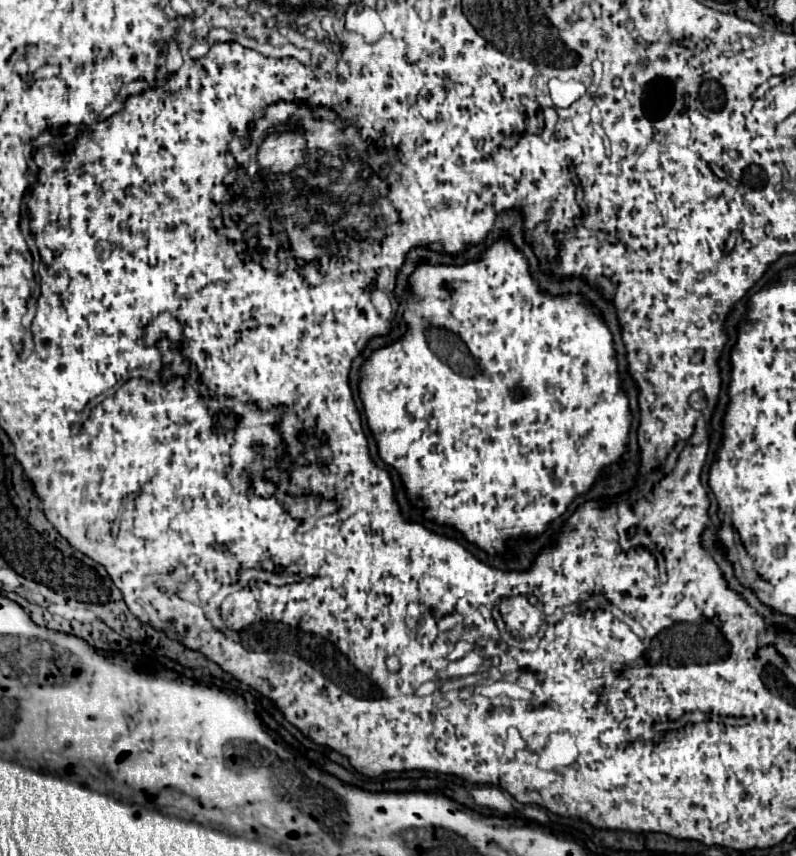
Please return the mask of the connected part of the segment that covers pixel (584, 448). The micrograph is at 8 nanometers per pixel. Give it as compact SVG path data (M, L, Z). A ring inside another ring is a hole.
M507 237L497 239L487 247L477 261L461 265L419 265L409 277L409 303L405 307L407 331L395 343L375 349L359 369L359 397L363 401L367 425L377 441L379 457L395 467L407 497L413 505L425 509L425 517L437 525L457 529L469 543L477 545L489 555L509 553L507 541L519 537L537 539L549 525L559 519L579 495L585 495L593 483L607 471L621 467L621 457L629 451L631 409L629 395L619 377L619 363L613 333L609 331L601 313L585 301L581 293L551 295L539 289L529 273L529 261L521 249Z

